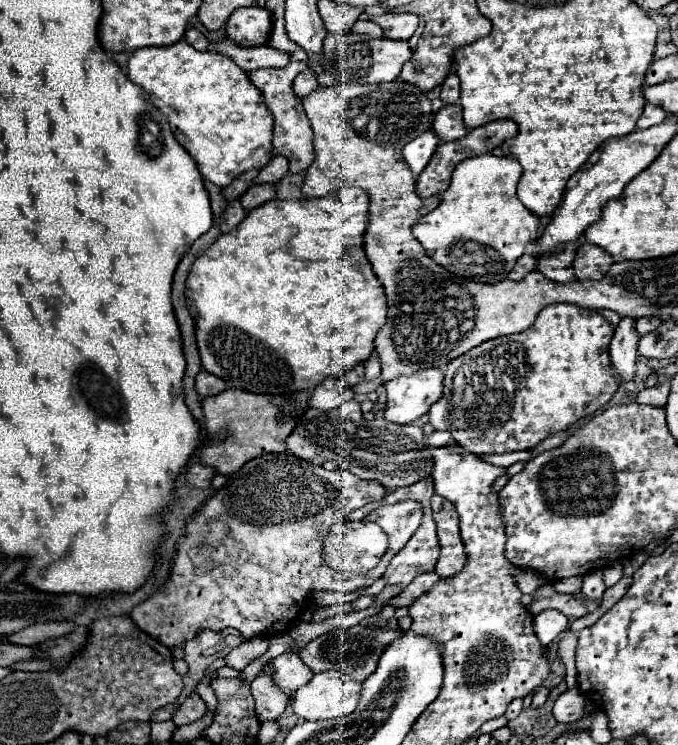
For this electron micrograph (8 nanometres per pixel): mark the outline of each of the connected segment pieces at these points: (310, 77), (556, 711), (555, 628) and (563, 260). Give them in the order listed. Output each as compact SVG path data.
M307 68L305 72L301 72L301 74L295 78L295 82L293 82L293 92L295 92L299 98L303 98L303 96L307 96L309 92L313 92L317 86L319 86L319 84L317 84L315 72L313 72L311 68Z
M579 688L567 690L563 692L555 704L553 704L553 716L557 722L565 722L565 724L573 724L581 718L583 714L583 704L585 704L585 696L579 692Z
M545 610L539 616L533 618L533 628L537 638L543 646L547 646L551 640L555 640L565 628L567 628L567 616L563 616L557 610Z
M577 243L565 244L559 250L553 250L551 254L547 254L547 258L539 260L537 268L549 280L555 280L555 282L571 282L571 280L575 280L575 274L573 274L573 258L575 258L577 248Z

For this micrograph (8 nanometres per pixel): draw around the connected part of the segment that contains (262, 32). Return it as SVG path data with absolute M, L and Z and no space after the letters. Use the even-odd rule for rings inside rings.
M237 8L225 24L227 36L239 46L263 46L271 32L271 14L265 8Z

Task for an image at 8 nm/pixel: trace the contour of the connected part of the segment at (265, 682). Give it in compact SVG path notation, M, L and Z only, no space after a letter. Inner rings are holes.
M263 674L251 682L251 694L255 698L255 712L261 722L275 722L283 714L291 698L291 694L281 692L273 684L271 676L263 676Z

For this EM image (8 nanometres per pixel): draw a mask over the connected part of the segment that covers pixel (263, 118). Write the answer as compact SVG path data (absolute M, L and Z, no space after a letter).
M179 40L179 42L171 44L171 46L151 46L151 48L139 48L139 50L135 50L135 52L131 54L131 58L129 58L127 68L129 68L127 76L129 76L135 84L139 84L139 86L149 94L151 102L167 116L175 138L177 138L179 144L185 146L187 152L197 160L199 170L201 170L201 174L205 176L205 180L213 182L213 184L219 186L219 188L225 188L225 186L231 184L231 180L237 178L241 172L261 170L261 168L271 160L271 156L273 156L273 144L271 144L271 138L273 138L273 114L271 114L269 108L265 106L259 88L253 86L253 82L251 82L249 76L247 76L247 72L243 72L241 68L237 68L237 64L233 64L233 60L229 60L229 56L221 56L219 52L199 52L199 50L195 50L191 44L187 44L187 40Z

